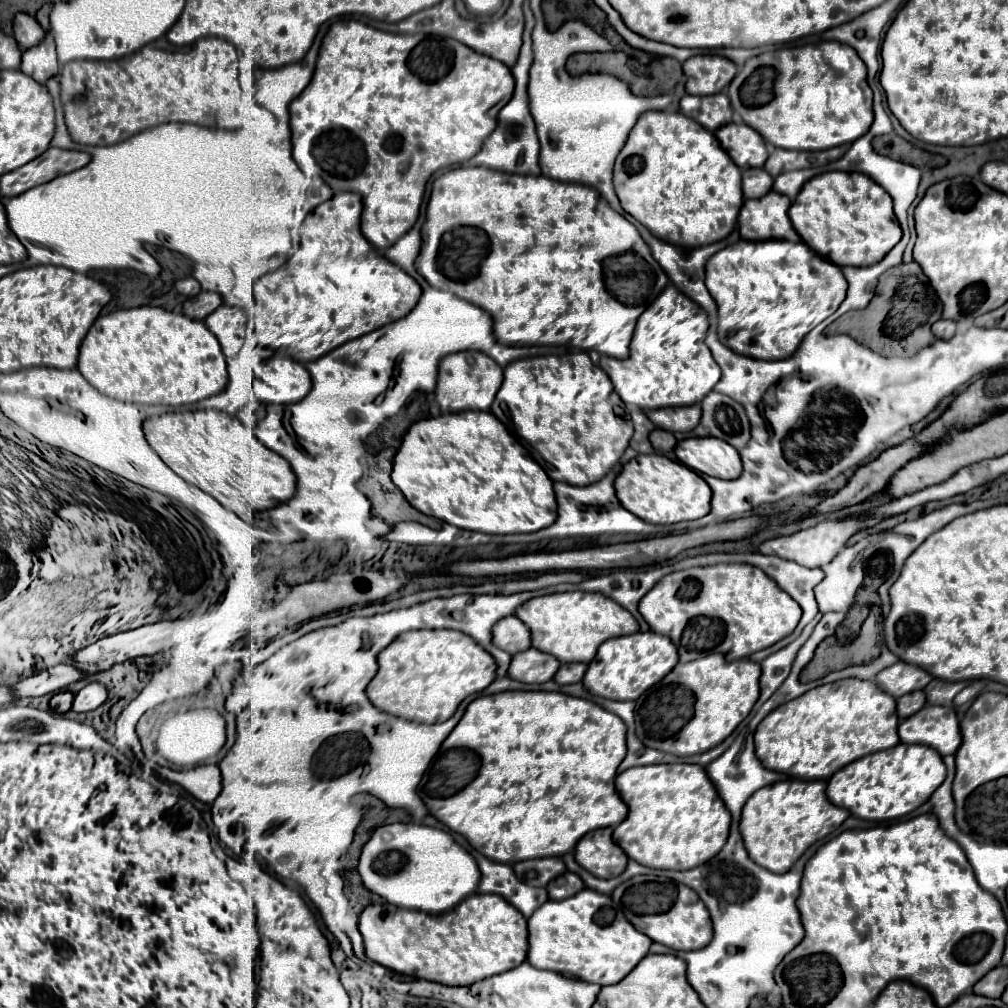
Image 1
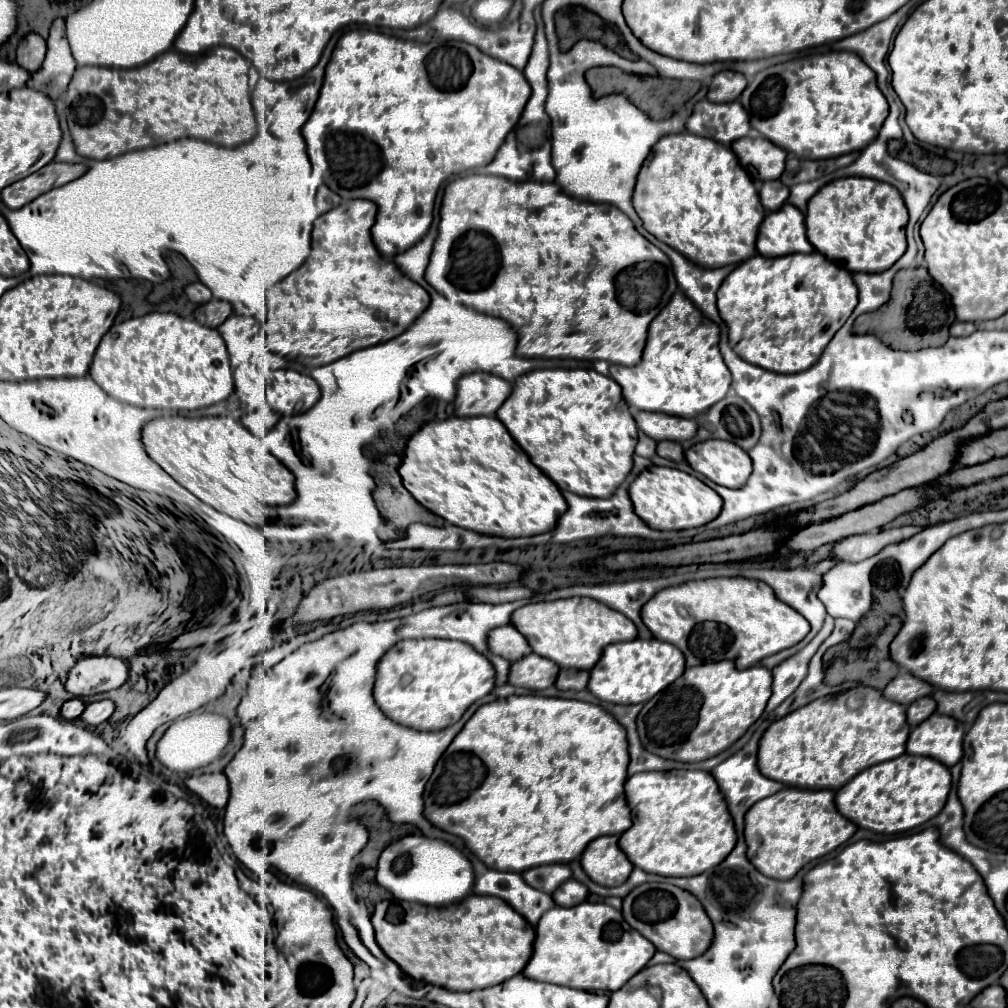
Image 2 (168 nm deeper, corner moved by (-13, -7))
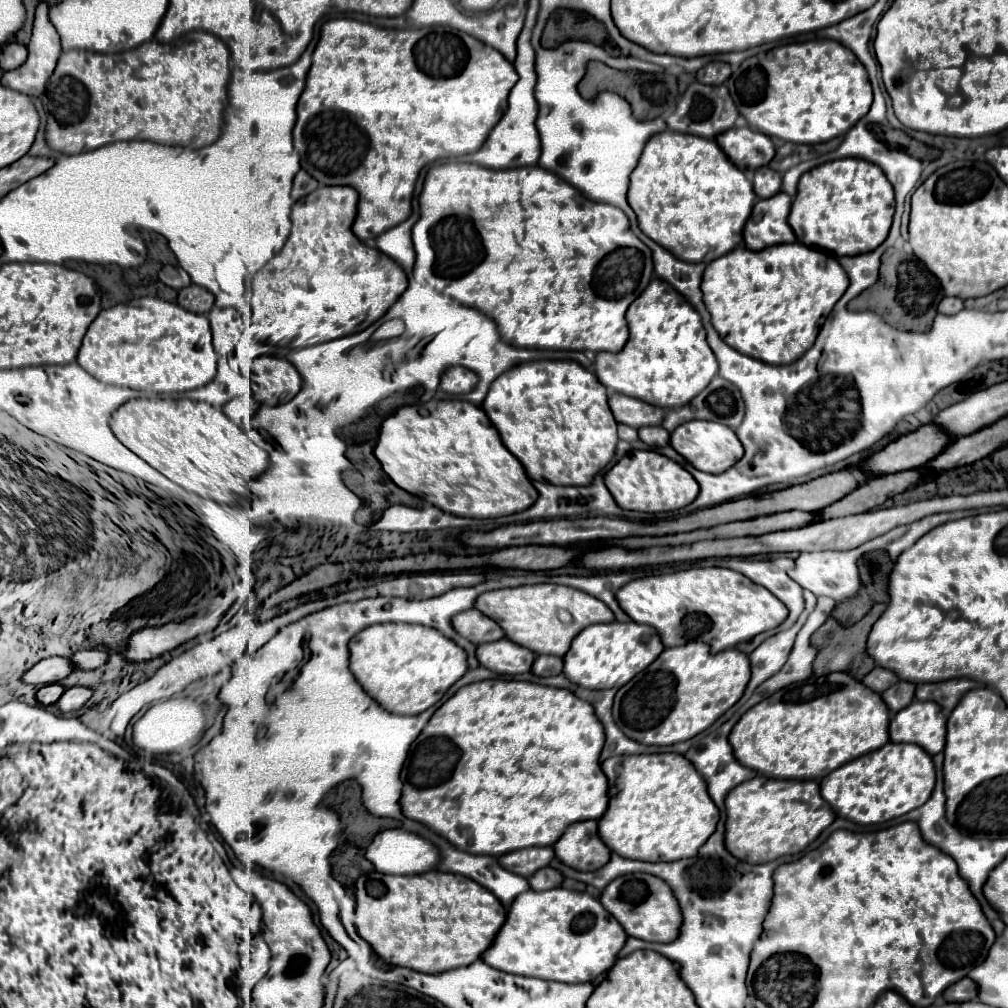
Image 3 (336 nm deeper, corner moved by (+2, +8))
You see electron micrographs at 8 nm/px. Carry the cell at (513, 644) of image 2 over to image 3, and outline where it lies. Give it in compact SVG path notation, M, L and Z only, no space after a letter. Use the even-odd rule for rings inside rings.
M469 609L469 611L463 611L463 613L455 615L453 617L453 627L459 635L473 641L475 645L497 641L497 639L505 637L503 629L493 619L485 617L479 609Z

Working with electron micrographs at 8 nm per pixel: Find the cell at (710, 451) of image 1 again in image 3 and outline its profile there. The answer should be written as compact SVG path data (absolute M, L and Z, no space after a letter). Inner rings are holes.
M687 421L687 423L679 425L671 433L671 445L693 467L697 467L699 471L705 471L705 473L723 473L725 469L729 469L733 463L737 463L743 457L743 447L741 447L737 435L729 427L715 423L715 421Z

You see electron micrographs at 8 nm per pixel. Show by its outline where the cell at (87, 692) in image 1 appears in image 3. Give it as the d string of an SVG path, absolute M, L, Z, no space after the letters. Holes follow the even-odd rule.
M71 687L61 695L57 705L63 713L79 711L91 699L91 695L93 695L93 689L89 689L89 687Z

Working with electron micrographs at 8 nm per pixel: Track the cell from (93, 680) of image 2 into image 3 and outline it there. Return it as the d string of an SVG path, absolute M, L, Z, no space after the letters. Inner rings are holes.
M47 657L39 661L31 671L25 673L23 681L33 683L33 685L49 685L49 683L59 683L67 675L71 675L77 667L73 665L71 659L67 657Z

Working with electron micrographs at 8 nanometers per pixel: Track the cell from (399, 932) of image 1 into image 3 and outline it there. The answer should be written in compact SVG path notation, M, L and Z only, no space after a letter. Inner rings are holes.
M431 871L421 877L369 873L357 879L355 925L359 935L387 963L421 973L467 967L493 945L507 917L505 907L485 887L467 877Z

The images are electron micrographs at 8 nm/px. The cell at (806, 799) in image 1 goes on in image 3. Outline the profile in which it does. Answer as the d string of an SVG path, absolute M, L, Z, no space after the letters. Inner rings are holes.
M757 775L737 785L725 799L725 805L725 845L729 853L749 863L767 863L781 855L799 853L835 821L833 809L819 795L817 781L779 781Z

